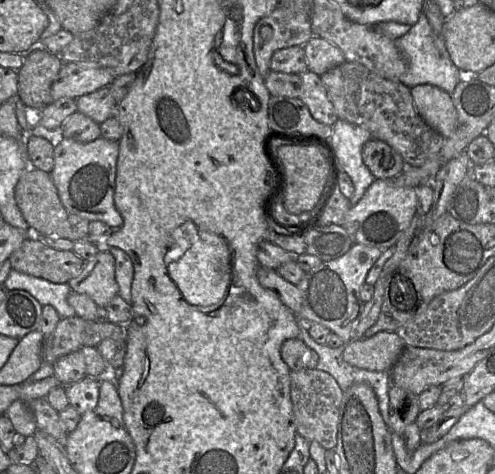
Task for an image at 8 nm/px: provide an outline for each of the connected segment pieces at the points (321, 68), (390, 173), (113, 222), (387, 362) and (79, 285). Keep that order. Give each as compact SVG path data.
M314 36L303 45L307 69L319 76L345 63L343 52L329 41Z
M373 138L364 144L362 158L376 179L395 178L406 168L398 152L384 141Z
M101 137L89 143L81 143L70 138L64 138L55 147L54 168L50 176L68 214L77 215L88 221L104 222L113 230L119 230L123 226L123 218L114 203L118 155L118 142L109 141Z
M380 331L366 339L350 341L344 345L343 359L348 364L369 371L391 371L405 344L395 332Z
M101 249L82 272L68 281L72 291L88 295L99 307L106 308L119 293L115 279L115 259L109 249Z

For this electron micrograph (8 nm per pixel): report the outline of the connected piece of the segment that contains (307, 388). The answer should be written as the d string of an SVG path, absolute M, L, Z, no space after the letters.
M303 368L302 370L291 372L290 399L295 418L296 432L309 441L316 441L325 450L334 449L337 444L343 391L333 376L316 368Z

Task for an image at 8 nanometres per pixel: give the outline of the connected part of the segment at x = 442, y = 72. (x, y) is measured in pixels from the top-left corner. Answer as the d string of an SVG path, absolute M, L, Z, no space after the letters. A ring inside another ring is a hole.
M422 13L416 24L402 37L394 40L397 48L407 62L407 71L400 82L413 88L417 85L430 84L448 93L452 93L461 80L461 72L450 60L443 37L434 34L427 17Z

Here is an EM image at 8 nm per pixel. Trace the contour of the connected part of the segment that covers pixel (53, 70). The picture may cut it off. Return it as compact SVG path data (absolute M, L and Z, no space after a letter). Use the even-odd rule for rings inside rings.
M39 48L24 56L18 73L17 98L27 107L43 110L52 101L51 88L63 65L60 55Z

